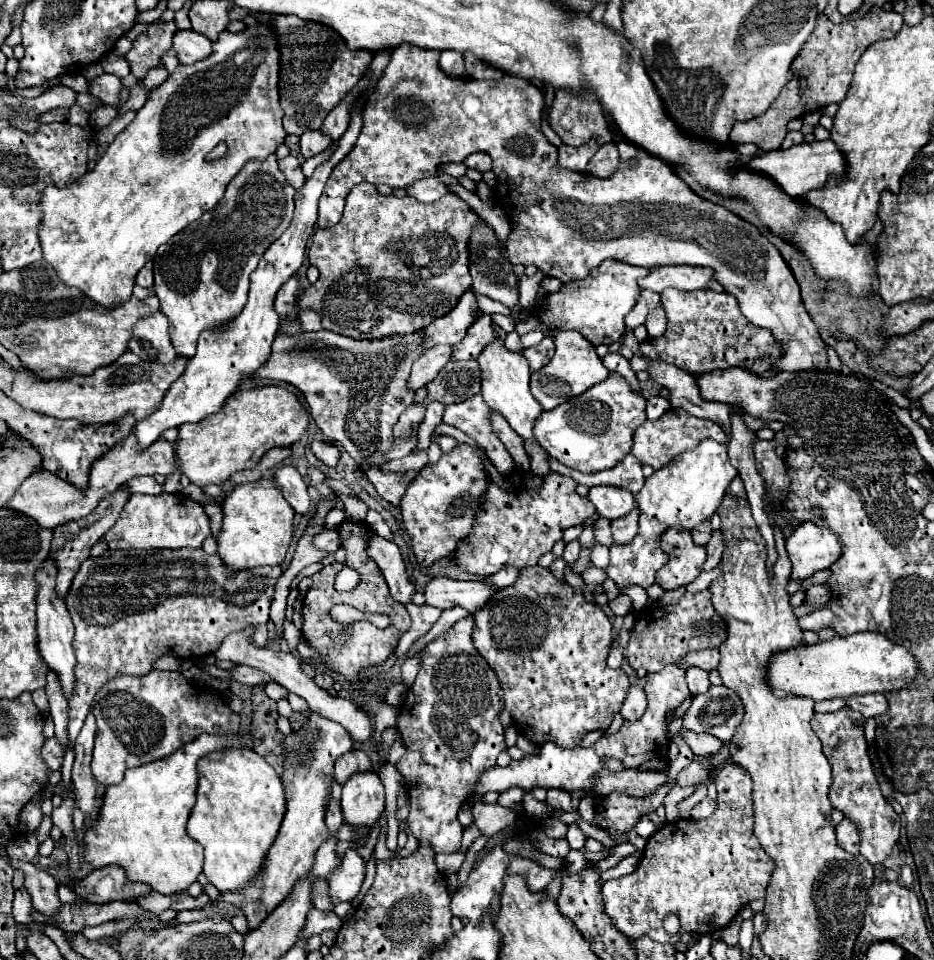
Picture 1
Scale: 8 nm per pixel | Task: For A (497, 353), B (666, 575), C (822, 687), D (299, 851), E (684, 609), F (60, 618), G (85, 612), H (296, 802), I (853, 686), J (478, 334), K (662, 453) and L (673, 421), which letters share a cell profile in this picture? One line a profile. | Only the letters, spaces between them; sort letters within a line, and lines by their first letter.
A
B
C I
D H
E
F
G
J
K L

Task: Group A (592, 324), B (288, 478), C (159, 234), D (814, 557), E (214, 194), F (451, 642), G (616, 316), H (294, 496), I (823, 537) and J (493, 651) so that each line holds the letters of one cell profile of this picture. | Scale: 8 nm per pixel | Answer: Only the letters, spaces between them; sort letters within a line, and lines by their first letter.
A G
B H
C E
D I
F
J

